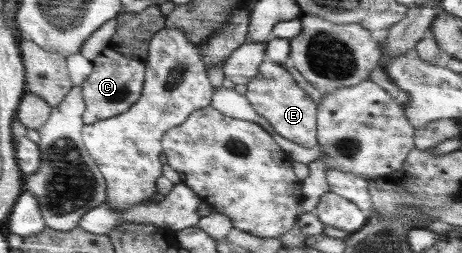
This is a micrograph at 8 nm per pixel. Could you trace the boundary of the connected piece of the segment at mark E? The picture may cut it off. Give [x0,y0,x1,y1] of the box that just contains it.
[246,59,318,147]

